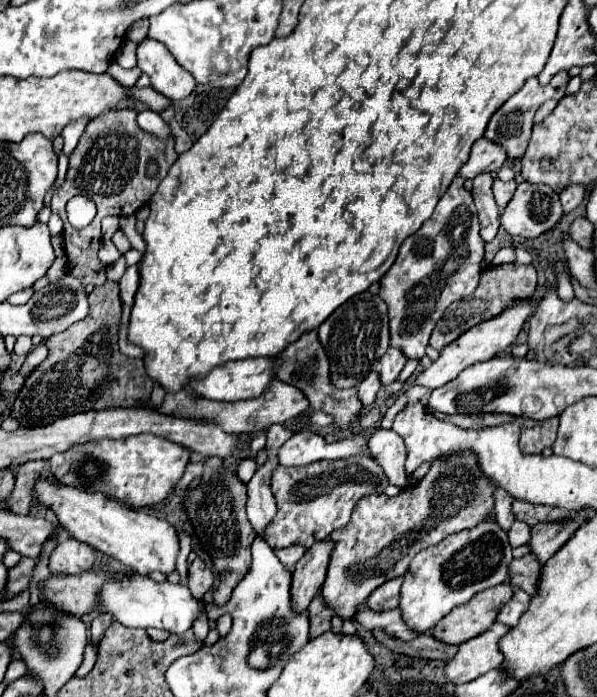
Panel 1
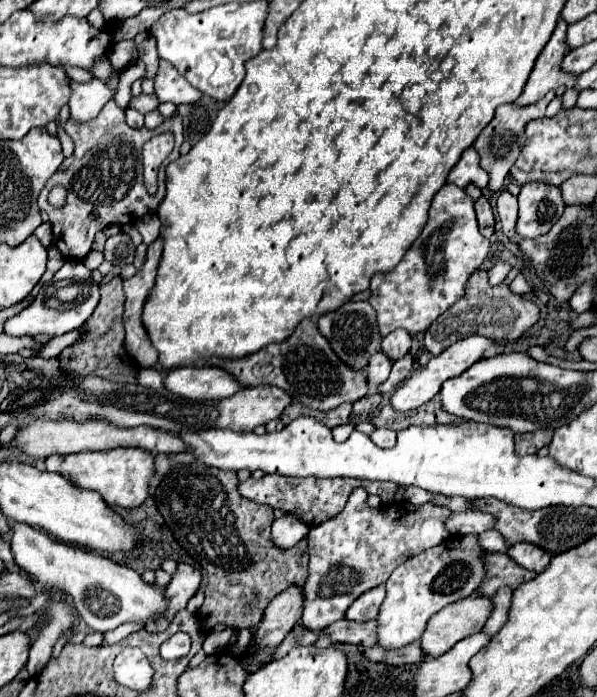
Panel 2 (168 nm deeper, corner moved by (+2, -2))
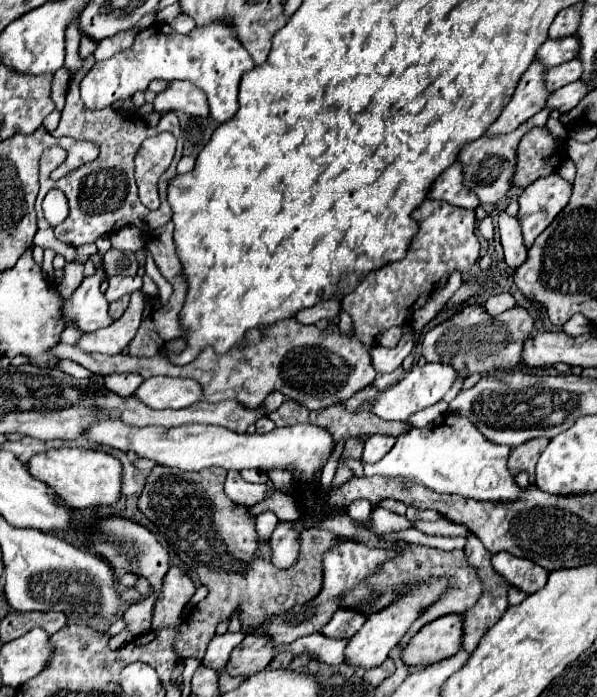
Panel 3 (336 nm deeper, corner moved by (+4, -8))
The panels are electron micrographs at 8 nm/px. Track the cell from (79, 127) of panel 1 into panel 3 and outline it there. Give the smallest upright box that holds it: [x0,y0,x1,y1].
[80,21,254,123]

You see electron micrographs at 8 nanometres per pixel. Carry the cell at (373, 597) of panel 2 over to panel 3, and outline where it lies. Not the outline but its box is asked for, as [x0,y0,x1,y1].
[320,609,366,639]

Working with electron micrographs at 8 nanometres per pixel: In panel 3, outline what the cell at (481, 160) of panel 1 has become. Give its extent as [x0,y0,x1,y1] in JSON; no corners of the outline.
[428,161,480,209]

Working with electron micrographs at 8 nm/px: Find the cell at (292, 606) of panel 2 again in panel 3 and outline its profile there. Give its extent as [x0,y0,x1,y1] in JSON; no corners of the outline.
[224,635,274,677]

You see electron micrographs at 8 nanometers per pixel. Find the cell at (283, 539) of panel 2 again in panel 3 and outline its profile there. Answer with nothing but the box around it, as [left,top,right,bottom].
[256,511,278,541]

